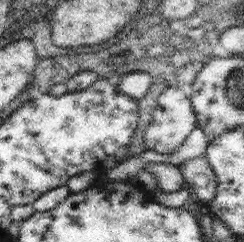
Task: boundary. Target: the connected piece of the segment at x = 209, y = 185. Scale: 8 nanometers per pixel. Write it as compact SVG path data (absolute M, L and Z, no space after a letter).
M206 154L187 158L179 167L185 178L185 185L200 200L211 202L217 187L215 172Z

